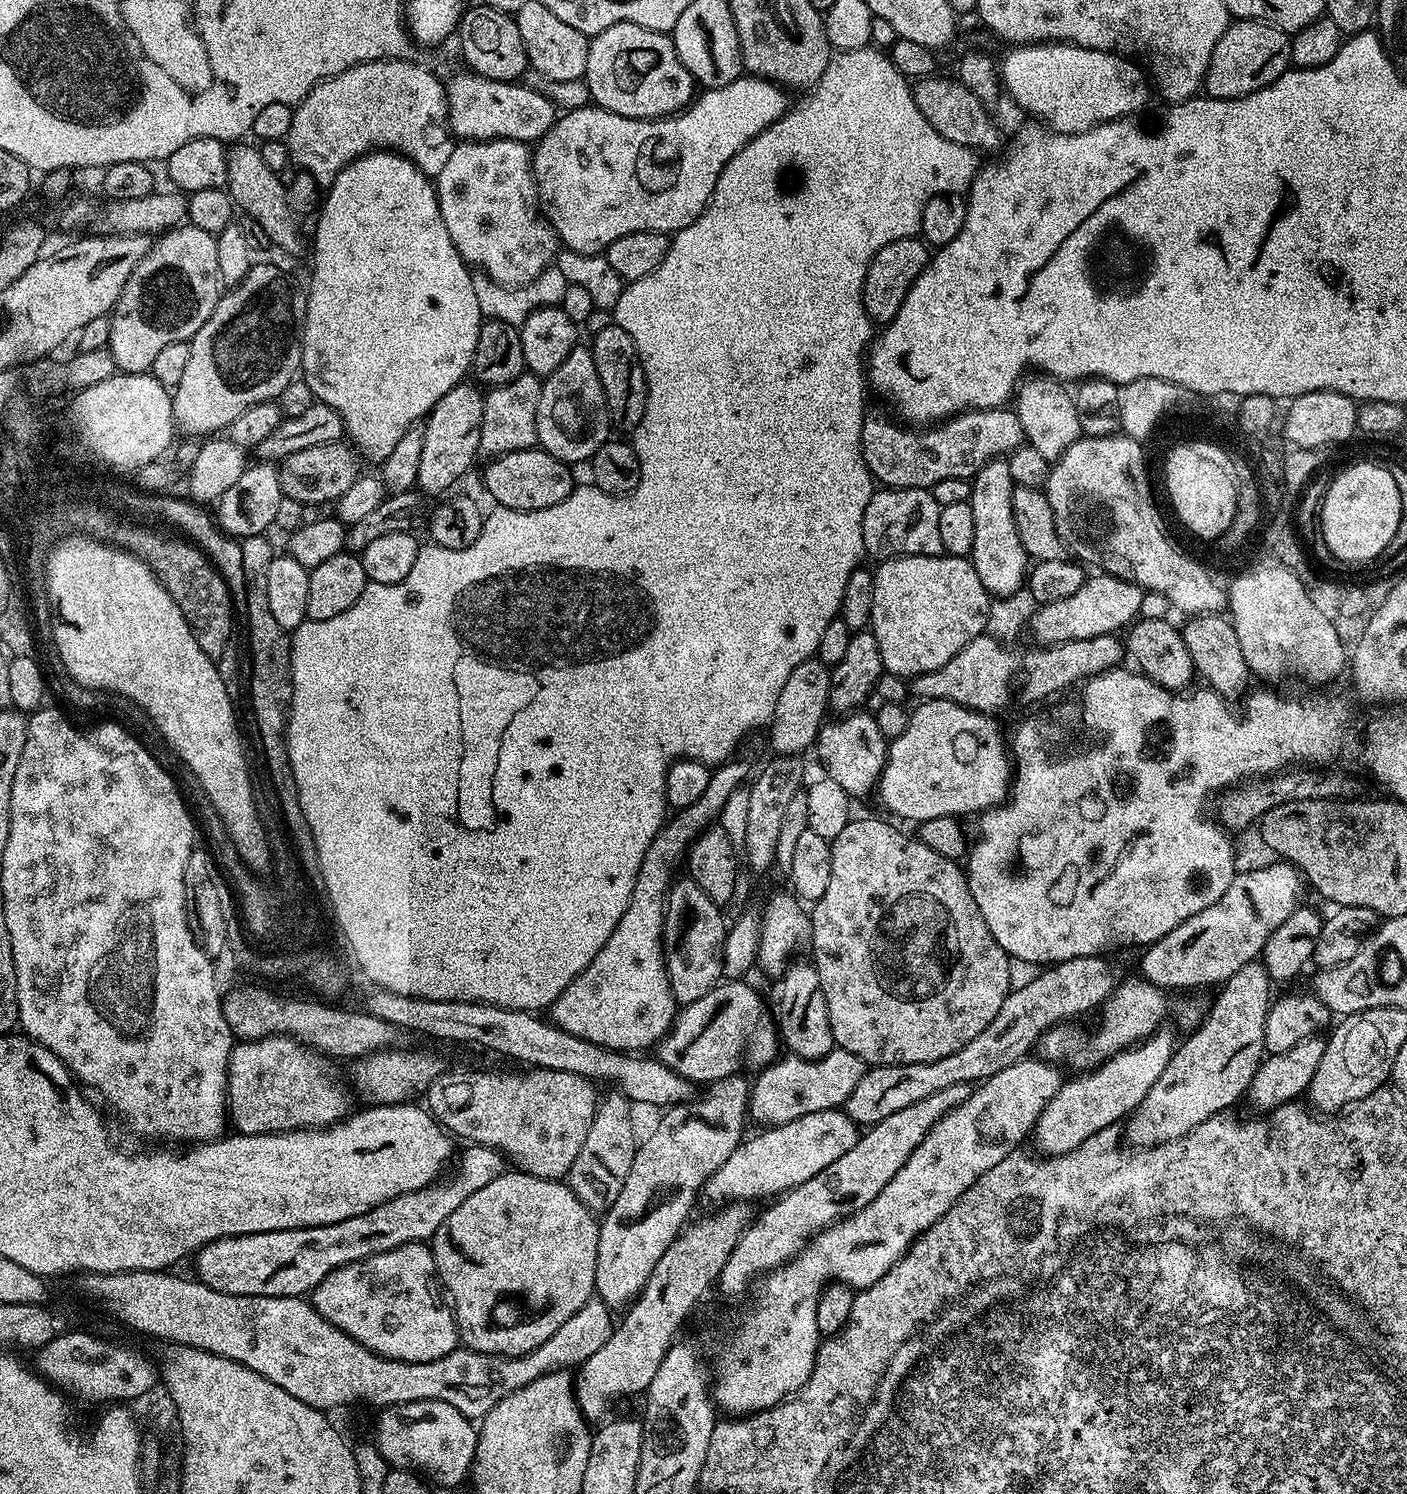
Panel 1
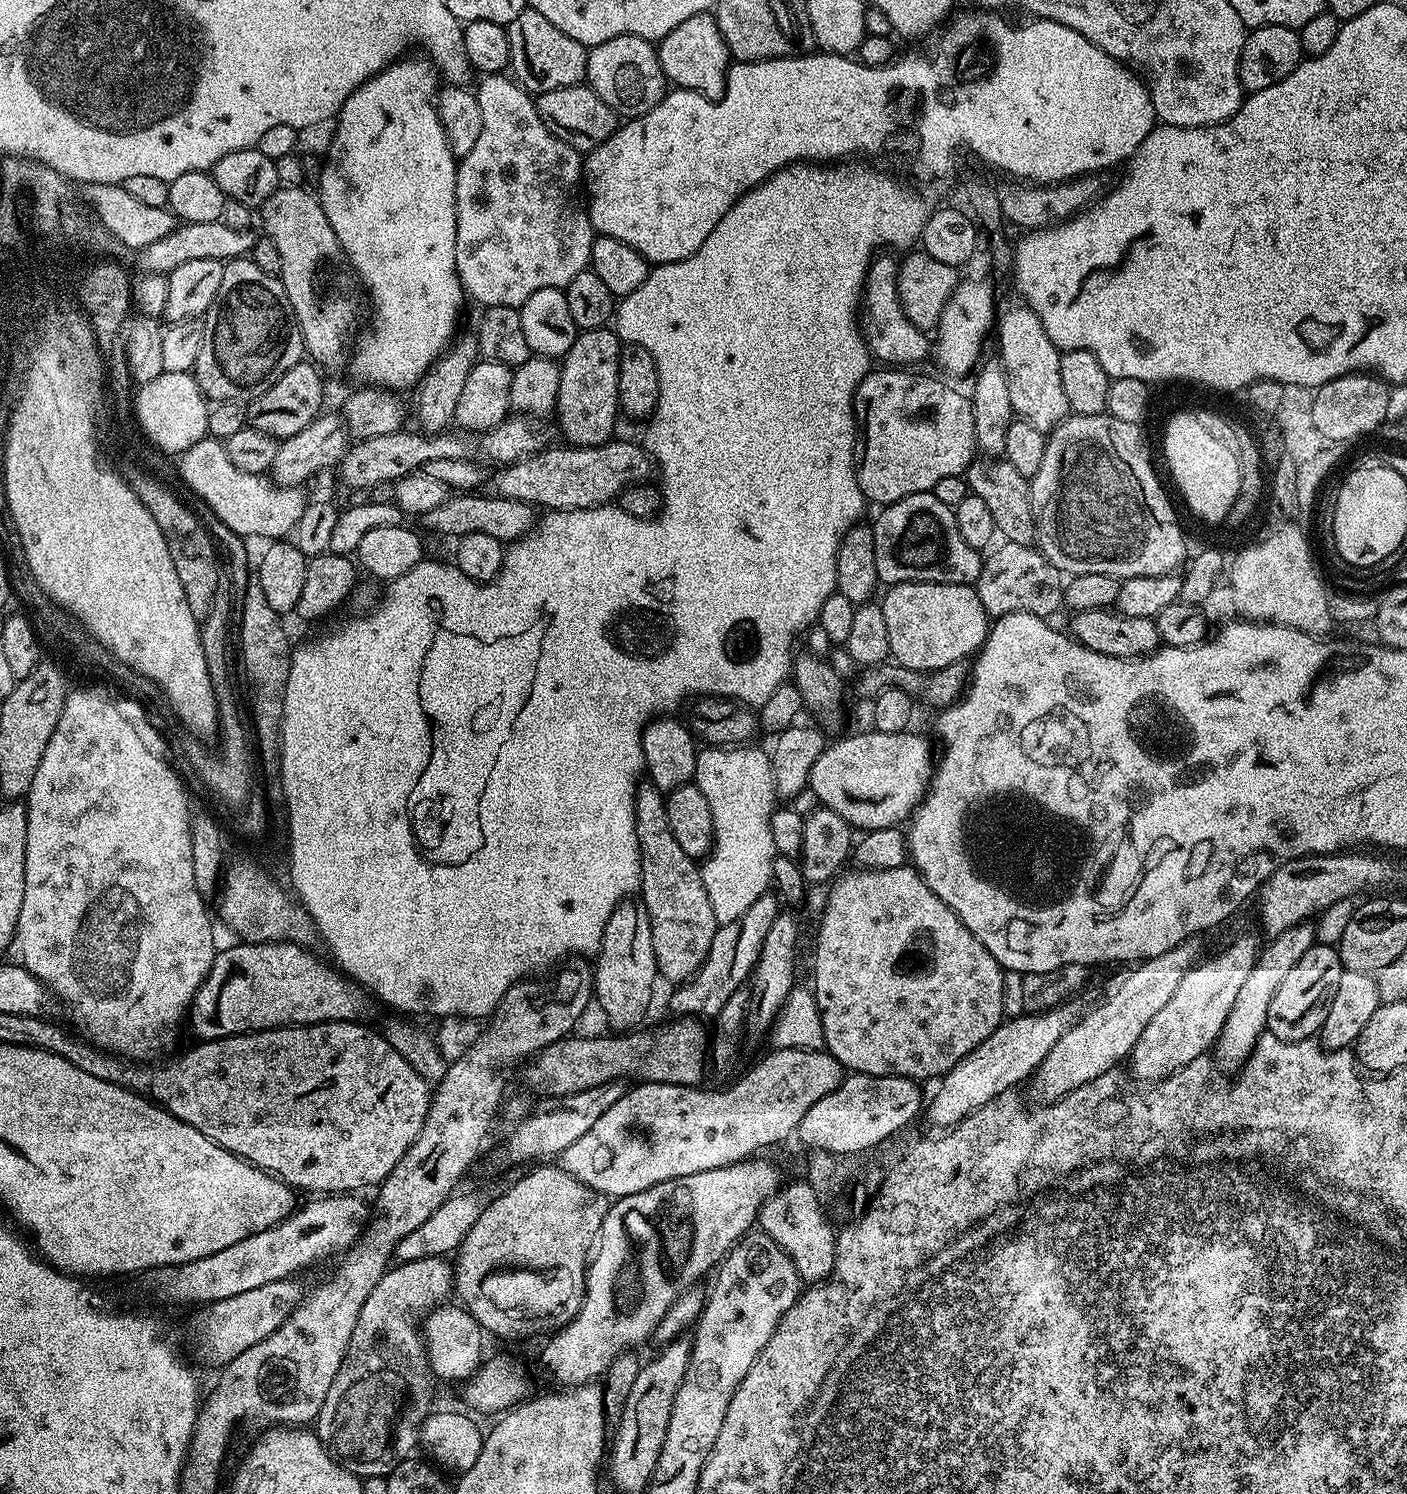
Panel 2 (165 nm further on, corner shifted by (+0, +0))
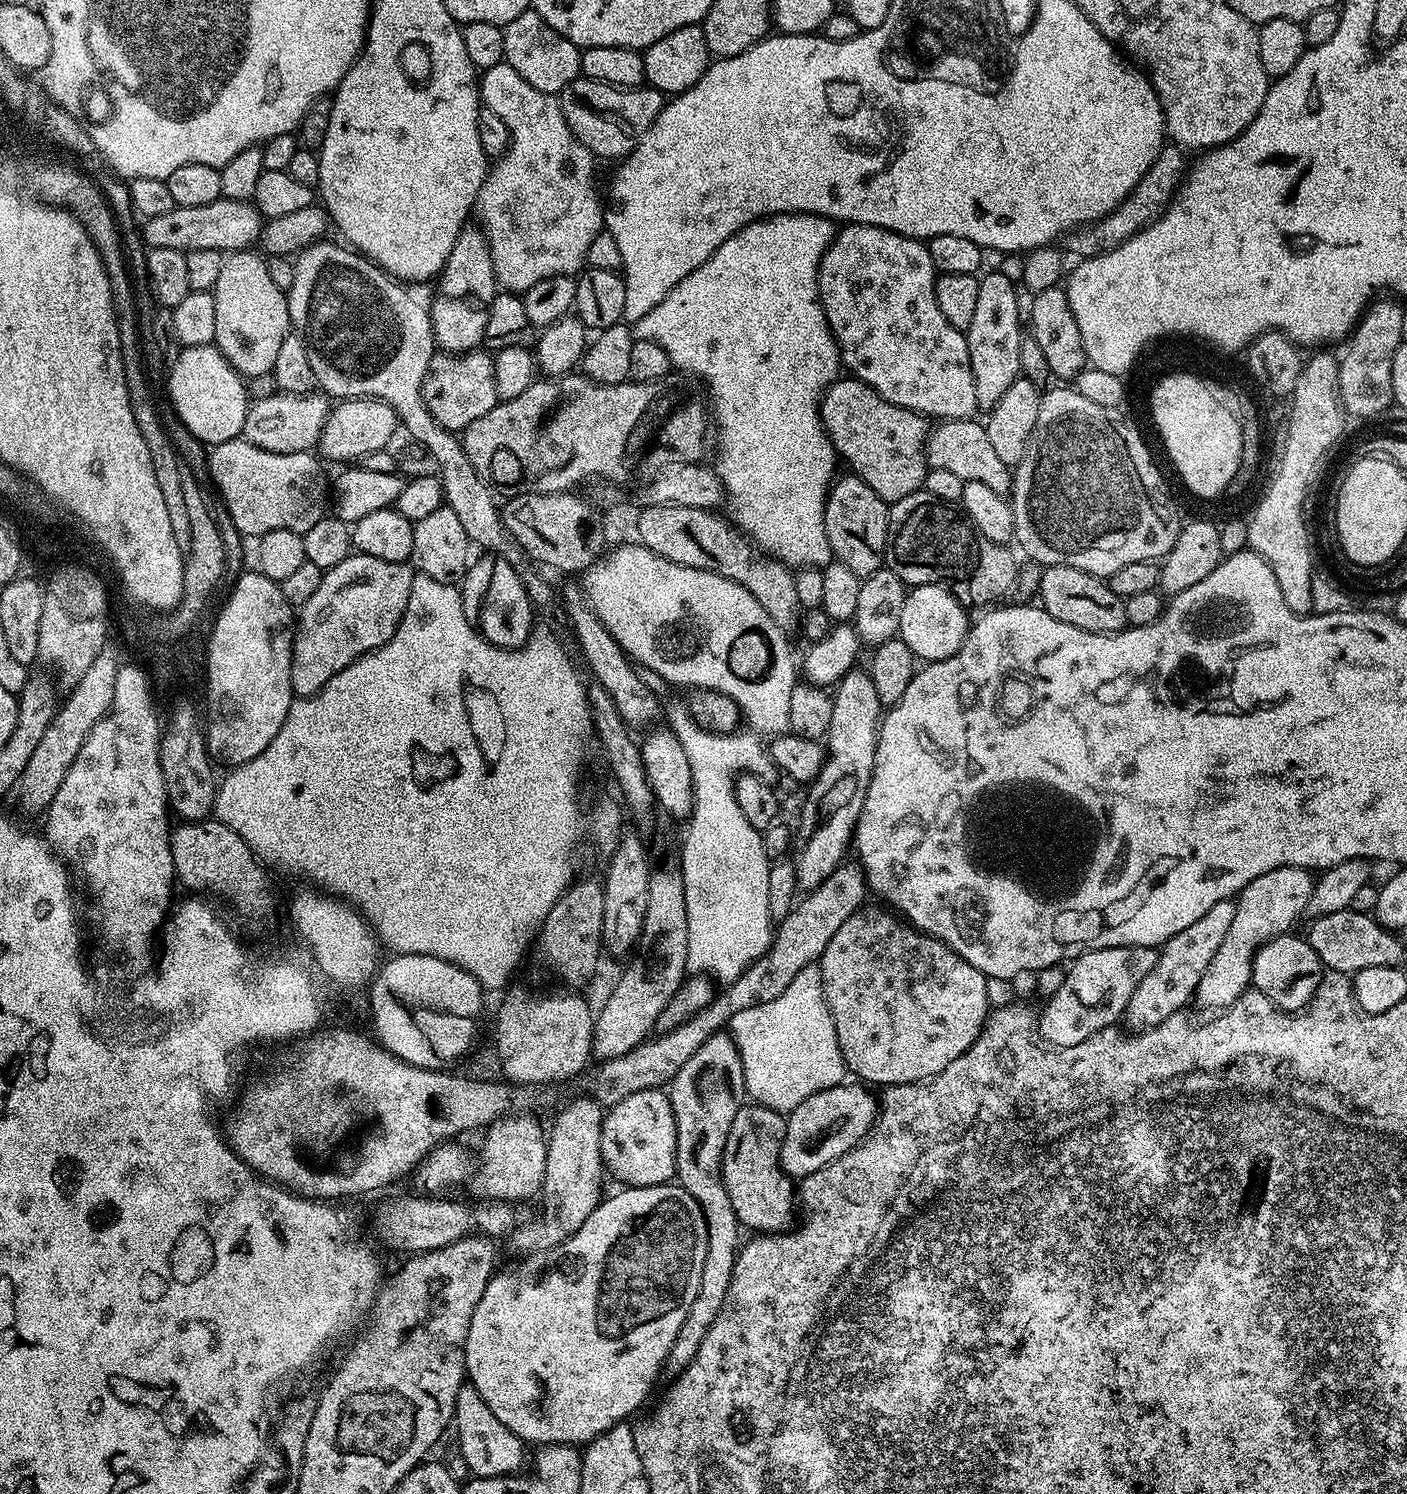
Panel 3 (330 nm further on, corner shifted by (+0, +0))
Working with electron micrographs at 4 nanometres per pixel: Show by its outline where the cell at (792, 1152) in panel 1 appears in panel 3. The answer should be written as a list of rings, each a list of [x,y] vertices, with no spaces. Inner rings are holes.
[[[676,1182],[642,1186],[641,1188],[624,1186],[619,1190],[621,1192],[616,1192],[613,1196],[605,1195],[601,1199],[600,1205],[590,1214],[590,1218],[586,1218],[586,1222],[582,1222],[582,1226],[577,1232],[573,1232],[559,1244],[553,1244],[551,1248],[541,1251],[539,1254],[525,1255],[520,1258],[524,1260],[518,1261],[517,1264],[508,1264],[505,1268],[503,1265],[499,1270],[493,1272],[486,1290],[482,1290],[482,1298],[478,1298],[478,1306],[474,1306],[474,1318],[470,1318],[470,1330],[466,1334],[466,1346],[464,1347],[464,1370],[467,1383],[474,1390],[478,1390],[482,1402],[486,1402],[486,1406],[490,1406],[490,1411],[498,1417],[498,1422],[502,1422],[502,1426],[506,1426],[506,1430],[510,1430],[518,1439],[527,1442],[529,1445],[570,1444],[585,1446],[602,1435],[603,1432],[610,1430],[615,1424],[625,1423],[630,1418],[627,1416],[634,1415],[643,1406],[644,1399],[652,1392],[652,1383],[660,1376],[660,1371],[662,1373],[665,1371],[668,1355],[674,1346],[674,1338],[678,1338],[678,1330],[682,1326],[682,1322],[686,1322],[686,1314],[690,1314],[690,1306],[694,1306],[694,1297],[698,1294],[698,1282],[702,1279],[702,1262],[706,1262],[706,1222],[702,1210],[696,1206],[694,1198],[690,1198],[686,1189],[681,1188],[679,1183]]]

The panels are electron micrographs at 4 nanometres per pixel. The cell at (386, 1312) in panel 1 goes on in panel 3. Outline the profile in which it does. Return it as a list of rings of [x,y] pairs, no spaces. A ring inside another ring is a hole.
[[[471,1386],[461,1388],[456,1405],[454,1406],[454,1432],[456,1428],[456,1440],[460,1443],[460,1456],[464,1459],[466,1467],[472,1471],[473,1477],[477,1476],[506,1476],[511,1477],[524,1464],[525,1441],[517,1438],[498,1417],[490,1411],[490,1406],[482,1402],[478,1390]]]

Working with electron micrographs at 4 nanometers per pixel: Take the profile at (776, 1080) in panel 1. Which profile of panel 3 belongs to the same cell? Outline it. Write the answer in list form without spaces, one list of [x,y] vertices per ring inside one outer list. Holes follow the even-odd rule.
[[[638,1090],[638,1094],[630,1094],[611,1105],[602,1122],[600,1154],[605,1169],[611,1175],[613,1172],[621,1185],[641,1188],[669,1183],[676,1174],[676,1127],[667,1091]]]

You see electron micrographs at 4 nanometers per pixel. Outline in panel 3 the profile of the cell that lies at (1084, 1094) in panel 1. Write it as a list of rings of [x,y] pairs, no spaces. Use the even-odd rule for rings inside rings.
[[[1278,866],[1278,870],[1270,870],[1262,874],[1262,878],[1254,878],[1254,882],[1246,885],[1235,897],[1236,909],[1230,930],[1226,938],[1222,938],[1218,954],[1214,954],[1210,966],[1206,966],[1202,982],[1198,982],[1195,1003],[1200,1003],[1204,1008],[1216,1008],[1212,1010],[1223,1010],[1242,993],[1249,991],[1256,951],[1267,940],[1293,931],[1292,923],[1308,911],[1310,894],[1315,885],[1313,873],[1298,866]]]

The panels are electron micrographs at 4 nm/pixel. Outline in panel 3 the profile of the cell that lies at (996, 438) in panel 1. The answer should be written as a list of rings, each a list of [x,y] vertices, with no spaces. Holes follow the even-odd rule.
[[[837,378],[832,381],[829,388],[825,388],[824,396],[820,400],[820,420],[832,445],[836,448],[837,457],[849,464],[851,471],[891,506],[897,504],[902,498],[921,491],[924,487],[924,474],[926,461],[924,458],[924,445],[930,431],[925,417],[919,412],[911,412],[902,406],[894,406],[876,393],[873,388],[866,386],[861,380],[855,378]]]

